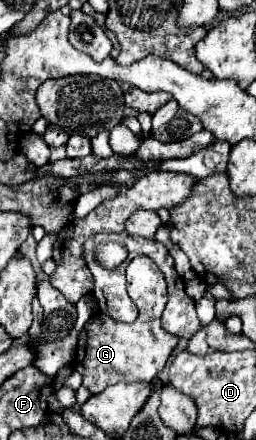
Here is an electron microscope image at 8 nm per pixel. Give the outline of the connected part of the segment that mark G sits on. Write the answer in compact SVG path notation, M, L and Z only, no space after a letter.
M136 256L126 268L126 278L128 294L132 299L138 299L138 318L132 324L126 324L112 320L106 314L94 314L78 334L78 348L72 366L84 376L82 386L92 394L118 382L150 382L164 368L178 342L178 338L164 332L160 326L166 282L154 260L148 256Z

